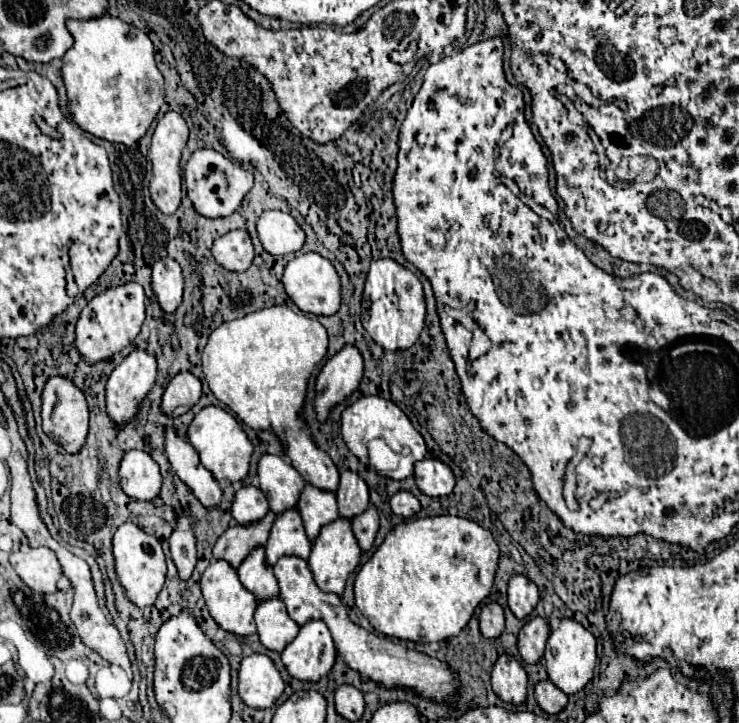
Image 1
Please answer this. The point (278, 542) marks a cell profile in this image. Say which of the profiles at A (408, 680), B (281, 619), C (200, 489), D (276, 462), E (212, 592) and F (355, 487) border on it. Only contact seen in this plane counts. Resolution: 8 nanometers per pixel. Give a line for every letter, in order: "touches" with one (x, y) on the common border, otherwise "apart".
A: touches (289, 555)
B: apart
C: apart
D: touches (286, 510)
E: apart
F: apart

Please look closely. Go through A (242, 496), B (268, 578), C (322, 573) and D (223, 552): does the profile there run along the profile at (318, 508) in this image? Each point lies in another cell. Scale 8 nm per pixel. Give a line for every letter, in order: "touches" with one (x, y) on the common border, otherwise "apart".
A: apart
B: apart
C: touches (324, 525)
D: apart

